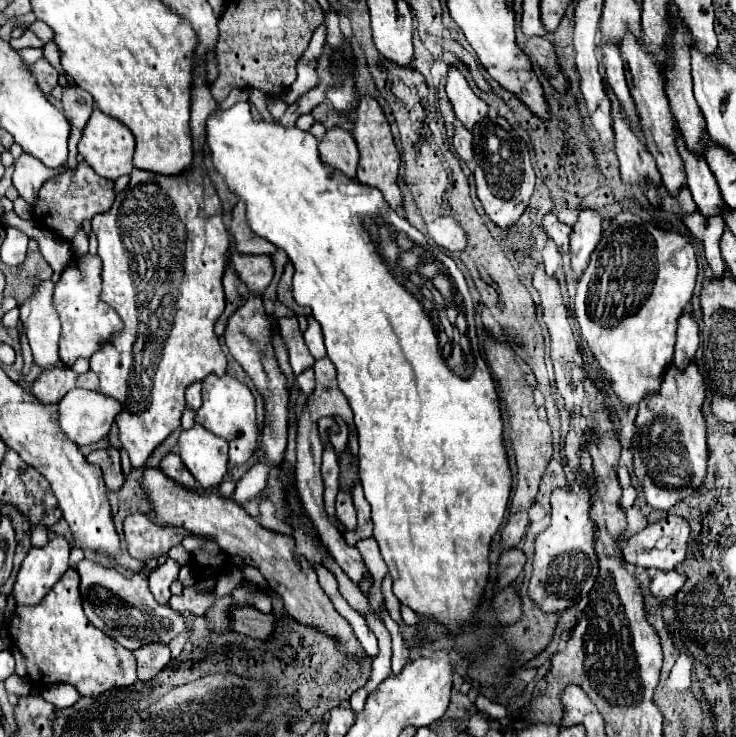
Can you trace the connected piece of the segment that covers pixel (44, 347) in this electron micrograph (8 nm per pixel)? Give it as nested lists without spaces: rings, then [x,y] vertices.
[[[46,280],[40,284],[30,300],[20,308],[20,322],[24,326],[26,338],[30,342],[34,362],[46,370],[56,366],[58,356],[58,338],[60,338],[60,320],[52,306],[54,284]]]

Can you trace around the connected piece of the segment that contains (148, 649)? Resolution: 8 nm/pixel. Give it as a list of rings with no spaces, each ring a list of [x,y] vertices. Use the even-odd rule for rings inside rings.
[[[152,644],[152,646],[142,646],[134,650],[136,664],[138,664],[138,678],[140,680],[150,680],[154,678],[170,660],[170,648],[168,644]]]

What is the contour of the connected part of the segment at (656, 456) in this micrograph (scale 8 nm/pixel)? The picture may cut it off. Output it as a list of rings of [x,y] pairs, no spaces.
[[[692,362],[684,372],[678,372],[676,366],[670,366],[664,374],[660,392],[656,396],[644,398],[638,406],[636,434],[632,440],[634,474],[646,496],[646,502],[652,508],[670,510],[674,504],[694,494],[706,478],[708,448],[706,424],[702,418],[704,398],[706,384]]]

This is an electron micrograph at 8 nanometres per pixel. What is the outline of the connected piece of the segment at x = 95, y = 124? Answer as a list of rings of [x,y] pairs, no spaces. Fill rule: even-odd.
[[[94,108],[88,124],[82,130],[82,138],[78,142],[78,152],[86,160],[92,170],[108,180],[116,180],[118,176],[132,172],[132,154],[134,154],[134,134],[112,116],[106,116],[102,110]]]

